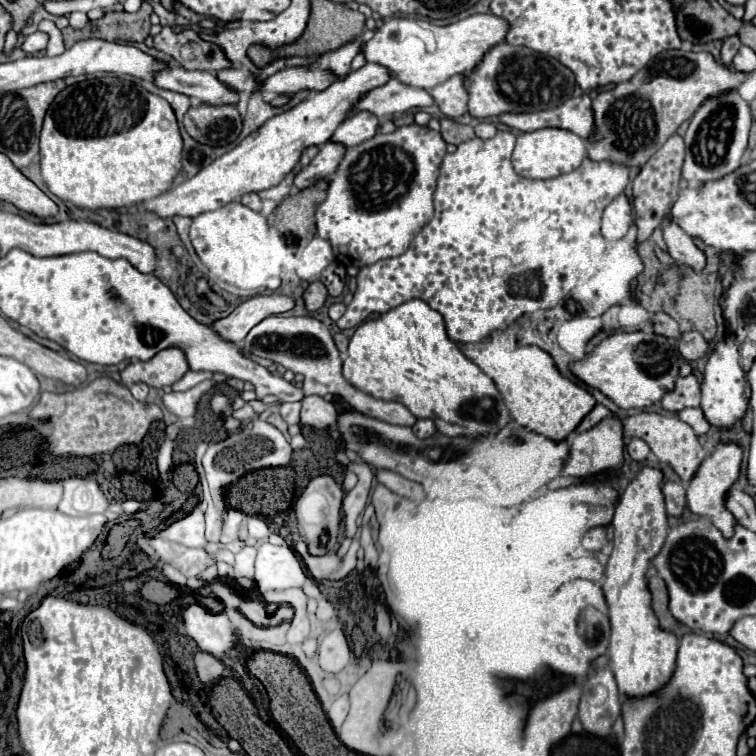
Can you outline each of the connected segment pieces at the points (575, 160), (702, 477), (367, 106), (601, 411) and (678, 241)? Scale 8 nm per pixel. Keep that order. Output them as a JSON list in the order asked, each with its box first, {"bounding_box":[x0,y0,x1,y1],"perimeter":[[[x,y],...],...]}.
[{"bounding_box":[512,128,586,180],"perimeter":[[[542,128],[518,136],[516,148],[512,152],[512,166],[524,178],[546,180],[576,170],[584,158],[586,158],[586,142],[580,140],[580,136],[560,128]]]},{"bounding_box":[686,442,744,538],"perimeter":[[[716,442],[714,450],[698,466],[694,478],[690,480],[690,484],[686,488],[686,504],[688,504],[690,512],[708,518],[722,532],[724,538],[732,538],[734,536],[734,528],[738,524],[734,514],[726,508],[726,498],[728,498],[728,490],[732,490],[732,486],[740,478],[742,458],[744,458],[744,448],[740,444],[736,444],[736,442]]]},{"bounding_box":[350,78,434,116],"perimeter":[[[390,78],[386,84],[360,96],[360,100],[350,110],[350,116],[364,112],[364,110],[374,116],[402,114],[406,110],[424,108],[424,106],[432,106],[432,104],[434,104],[434,100],[426,90],[406,86],[406,84],[400,84],[396,78]]]},{"bounding_box":[576,404,612,432],"perimeter":[[[596,404],[596,408],[582,420],[582,424],[580,424],[580,428],[576,430],[576,432],[586,432],[586,430],[590,430],[590,428],[594,428],[598,422],[602,422],[604,418],[610,418],[612,414],[610,414],[610,410],[606,408],[606,406],[602,406],[602,404]]]},{"bounding_box":[664,218,706,272],"perimeter":[[[668,218],[664,220],[664,240],[668,246],[668,254],[676,260],[692,268],[694,272],[704,270],[706,266],[706,254],[694,244],[694,240],[674,222]]]}]

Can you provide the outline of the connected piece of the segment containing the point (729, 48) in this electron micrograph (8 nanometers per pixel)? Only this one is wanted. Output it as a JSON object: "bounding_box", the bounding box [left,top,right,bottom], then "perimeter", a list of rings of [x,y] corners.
{"bounding_box":[720,36,740,68],"perimeter":[[[736,36],[726,38],[724,44],[722,44],[722,50],[720,50],[720,62],[730,68],[732,66],[732,58],[736,56],[738,48],[740,48],[740,40],[736,40]]]}

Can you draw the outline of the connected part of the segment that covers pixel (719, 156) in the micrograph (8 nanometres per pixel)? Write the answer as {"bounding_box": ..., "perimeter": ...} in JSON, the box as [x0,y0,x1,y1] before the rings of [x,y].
{"bounding_box":[682,90,750,182],"perimeter":[[[728,90],[718,96],[706,98],[694,112],[684,136],[686,160],[682,168],[682,178],[688,182],[710,182],[732,174],[740,166],[742,156],[746,152],[750,124],[750,106],[740,98],[736,90]]]}

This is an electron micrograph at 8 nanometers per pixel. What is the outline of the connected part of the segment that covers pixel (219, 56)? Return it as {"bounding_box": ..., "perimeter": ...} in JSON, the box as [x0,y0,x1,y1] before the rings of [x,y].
{"bounding_box":[154,26,232,72],"perimeter":[[[164,26],[158,36],[154,36],[154,48],[172,56],[186,70],[202,70],[202,72],[220,72],[232,68],[226,52],[202,40],[192,28],[182,32],[174,32],[170,26]]]}

